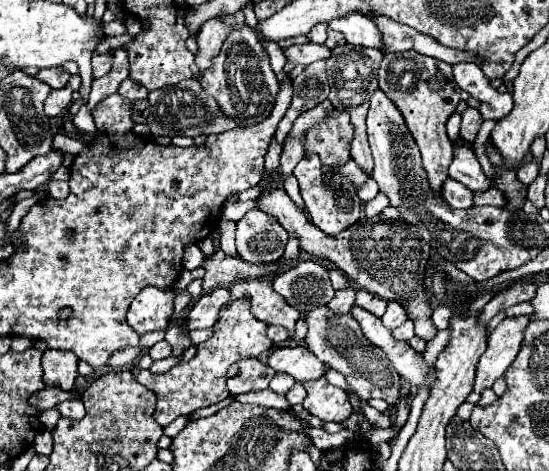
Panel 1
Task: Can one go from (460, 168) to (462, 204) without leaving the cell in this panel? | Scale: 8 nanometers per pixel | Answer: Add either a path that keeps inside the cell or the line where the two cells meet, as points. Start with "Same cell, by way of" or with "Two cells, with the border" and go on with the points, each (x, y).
Two cells, with the border (450, 177), (453, 178), (453, 180), (460, 182), (463, 186), (466, 186), (467, 188), (469, 188), (469, 190), (472, 190), (474, 193)

